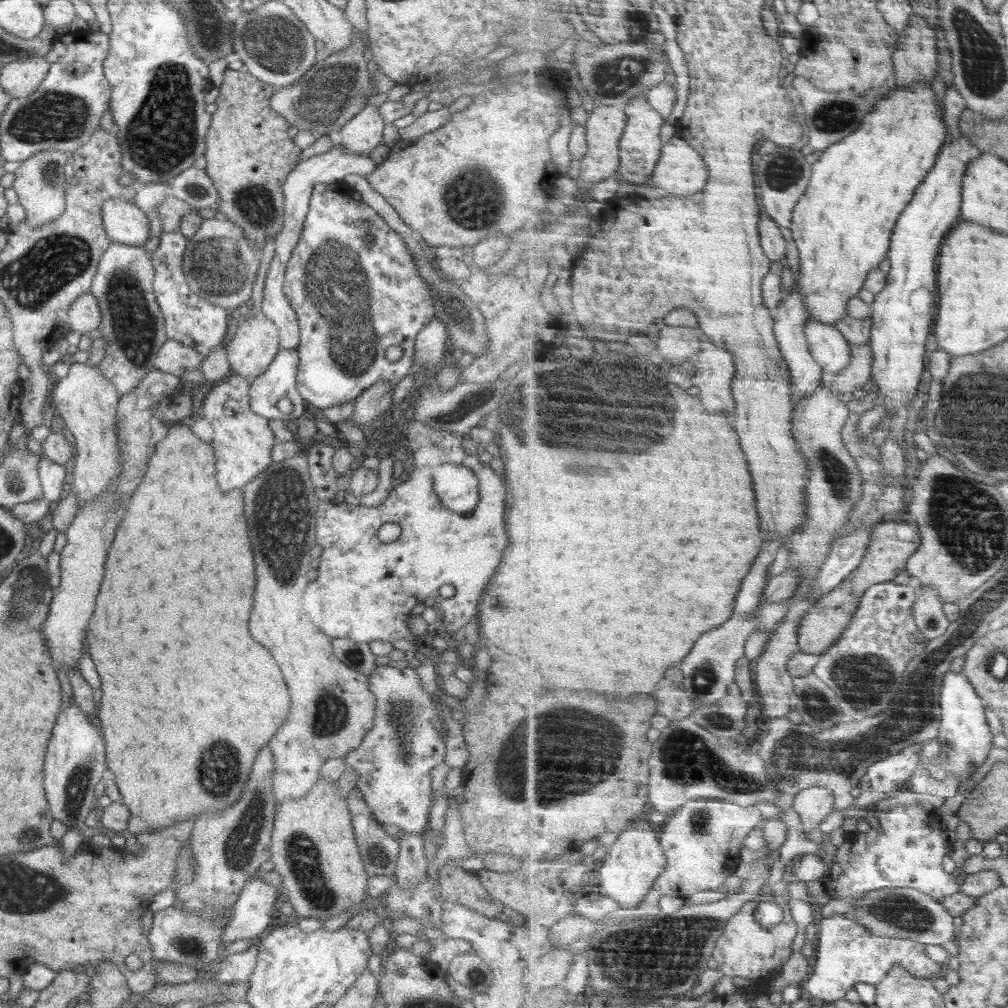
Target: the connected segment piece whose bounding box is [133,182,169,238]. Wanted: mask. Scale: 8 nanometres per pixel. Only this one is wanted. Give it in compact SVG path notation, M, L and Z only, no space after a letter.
M136 183L133 186L135 192L134 204L143 210L151 222L150 238L155 236L160 236L163 232L161 227L161 220L155 212L155 208L161 203L164 202L164 199L169 194L168 184L166 183Z

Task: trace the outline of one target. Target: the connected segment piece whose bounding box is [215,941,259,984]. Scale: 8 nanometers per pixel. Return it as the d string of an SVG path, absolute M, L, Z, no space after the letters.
M251 942L249 948L240 953L223 956L218 964L216 978L224 984L239 983L248 980L257 963L258 942Z

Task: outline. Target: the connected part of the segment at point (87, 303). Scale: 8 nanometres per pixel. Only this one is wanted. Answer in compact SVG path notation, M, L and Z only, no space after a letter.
M90 292L82 294L70 306L68 326L72 328L73 332L89 335L91 331L100 328L101 314L96 297Z

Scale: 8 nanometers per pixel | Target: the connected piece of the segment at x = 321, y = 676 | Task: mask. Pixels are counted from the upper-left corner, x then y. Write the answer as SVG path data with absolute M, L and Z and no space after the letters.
M305 453L294 458L273 462L244 488L244 512L248 522L248 536L252 540L254 564L256 564L256 588L254 588L254 606L250 614L250 634L260 642L278 662L284 672L284 680L292 698L292 712L284 726L268 742L274 754L274 772L272 784L278 804L282 800L298 800L310 792L320 774L320 766L328 758L342 758L348 752L362 744L366 733L374 726L374 708L376 697L369 689L369 675L352 670L341 663L333 653L331 638L324 634L306 614L303 605L304 591L309 583L308 572L312 572L312 548L317 544L316 513L319 498L315 493L309 469L306 466Z

